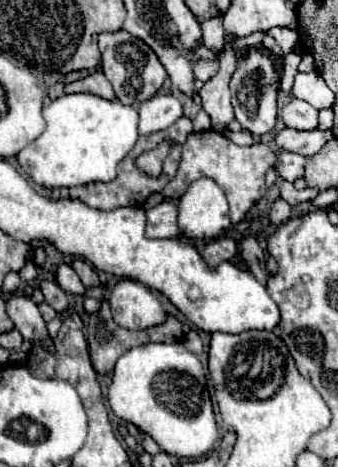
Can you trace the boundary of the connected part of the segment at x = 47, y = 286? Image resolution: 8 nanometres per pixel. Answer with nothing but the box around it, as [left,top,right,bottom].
[40,280,68,312]

